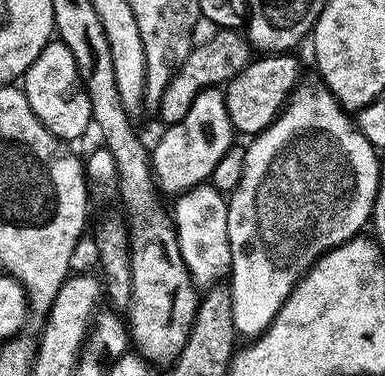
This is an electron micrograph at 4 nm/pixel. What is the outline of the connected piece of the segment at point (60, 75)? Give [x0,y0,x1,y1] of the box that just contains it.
[21,39,92,143]

